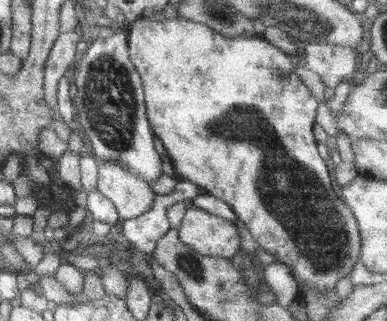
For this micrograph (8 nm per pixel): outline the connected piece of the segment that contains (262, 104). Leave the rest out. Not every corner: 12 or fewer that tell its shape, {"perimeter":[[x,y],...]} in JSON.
{"perimeter":[[183,17],[128,57],[177,176],[300,290],[361,238],[287,54]]}

